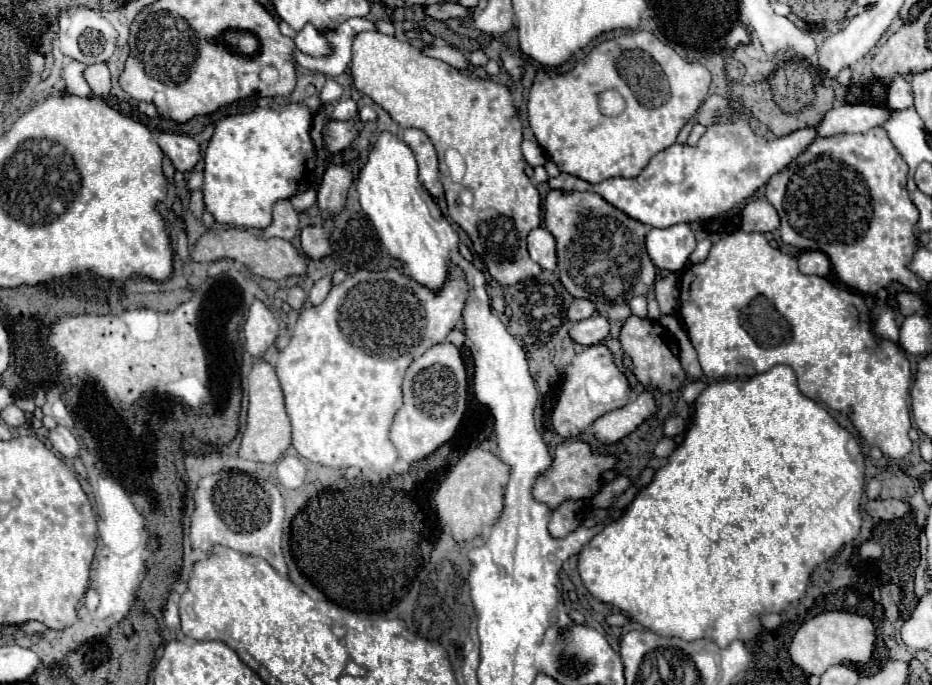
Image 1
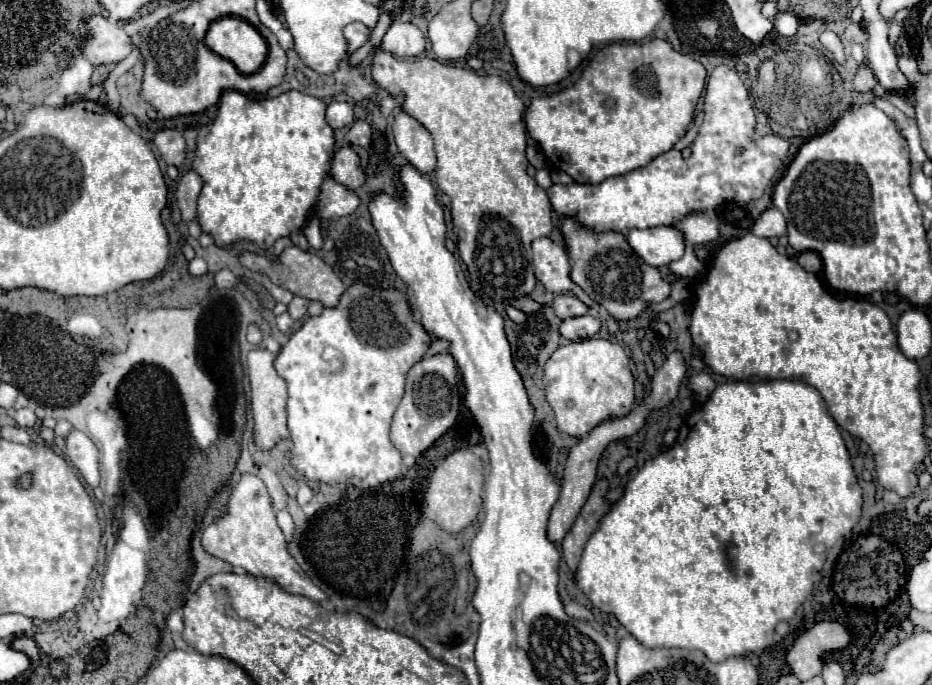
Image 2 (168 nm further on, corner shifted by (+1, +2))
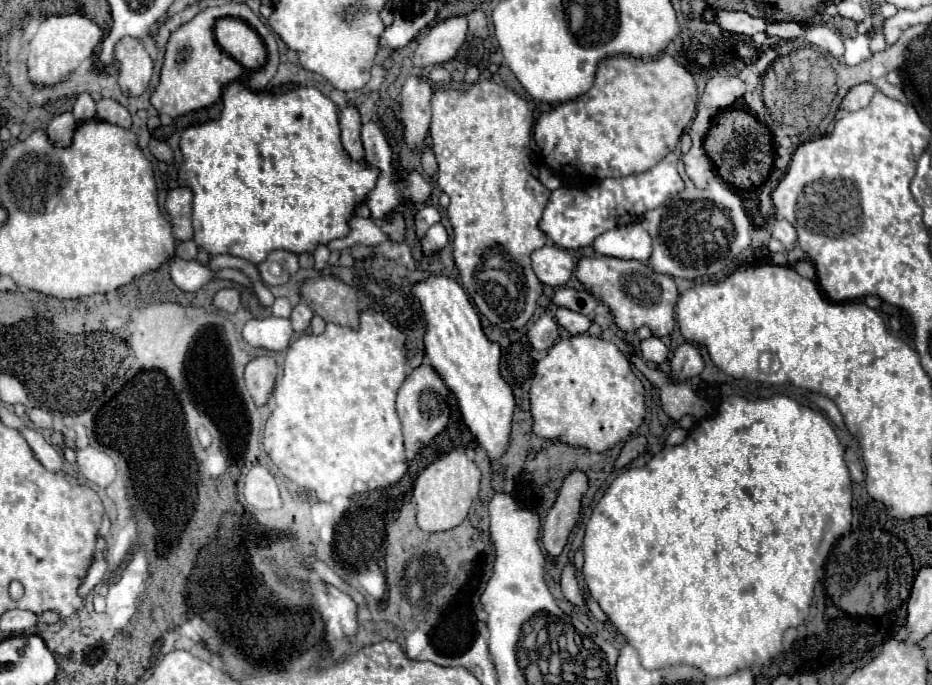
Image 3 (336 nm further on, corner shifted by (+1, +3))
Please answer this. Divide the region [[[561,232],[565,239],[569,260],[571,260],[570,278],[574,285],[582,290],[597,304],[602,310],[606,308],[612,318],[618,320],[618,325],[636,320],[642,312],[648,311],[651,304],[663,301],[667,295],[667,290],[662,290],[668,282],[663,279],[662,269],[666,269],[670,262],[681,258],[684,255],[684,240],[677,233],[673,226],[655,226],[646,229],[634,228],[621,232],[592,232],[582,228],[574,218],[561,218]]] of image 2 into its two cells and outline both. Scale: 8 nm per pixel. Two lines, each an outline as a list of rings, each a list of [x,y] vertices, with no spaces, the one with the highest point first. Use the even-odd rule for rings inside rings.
[[[561,218],[559,222],[571,260],[572,283],[601,305],[602,310],[606,308],[618,320],[618,325],[636,320],[651,304],[666,297],[667,290],[664,293],[662,288],[664,285],[667,288],[668,282],[663,279],[662,270],[646,264],[625,242],[623,233],[592,232],[582,228],[574,218]]]
[[[673,226],[634,228],[624,235],[625,242],[646,264],[660,270],[684,255],[684,240]]]

